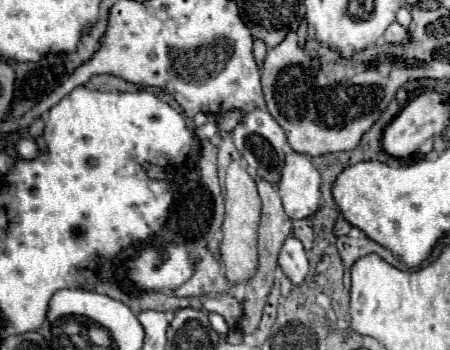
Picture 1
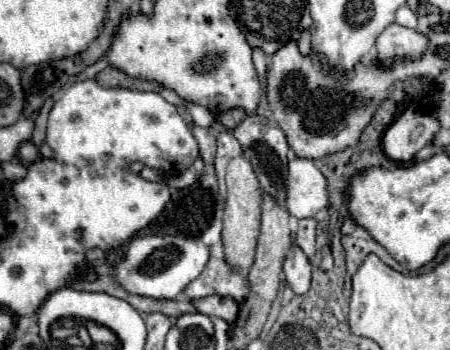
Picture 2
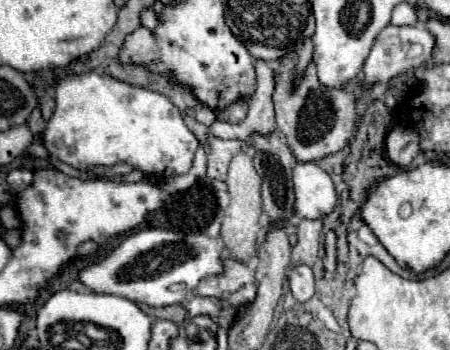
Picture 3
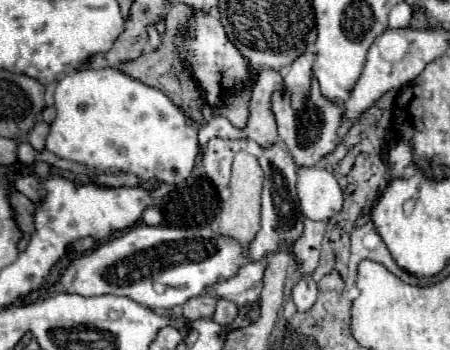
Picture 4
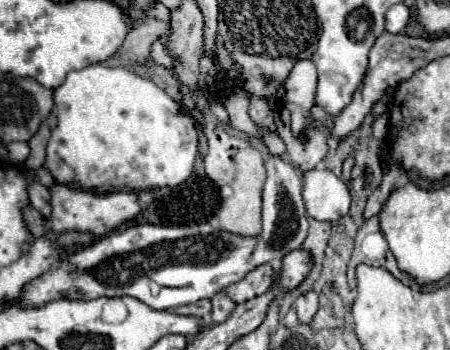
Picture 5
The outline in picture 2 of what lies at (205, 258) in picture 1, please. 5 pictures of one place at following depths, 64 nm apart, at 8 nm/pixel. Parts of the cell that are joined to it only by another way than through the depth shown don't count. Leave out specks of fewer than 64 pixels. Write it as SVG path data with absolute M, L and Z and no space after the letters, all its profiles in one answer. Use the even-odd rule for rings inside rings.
M212 254L204 272L192 284L188 284L188 288L184 288L184 294L190 300L218 294L218 296L230 296L236 302L242 302L244 296L248 294L246 276L232 270L222 256Z

